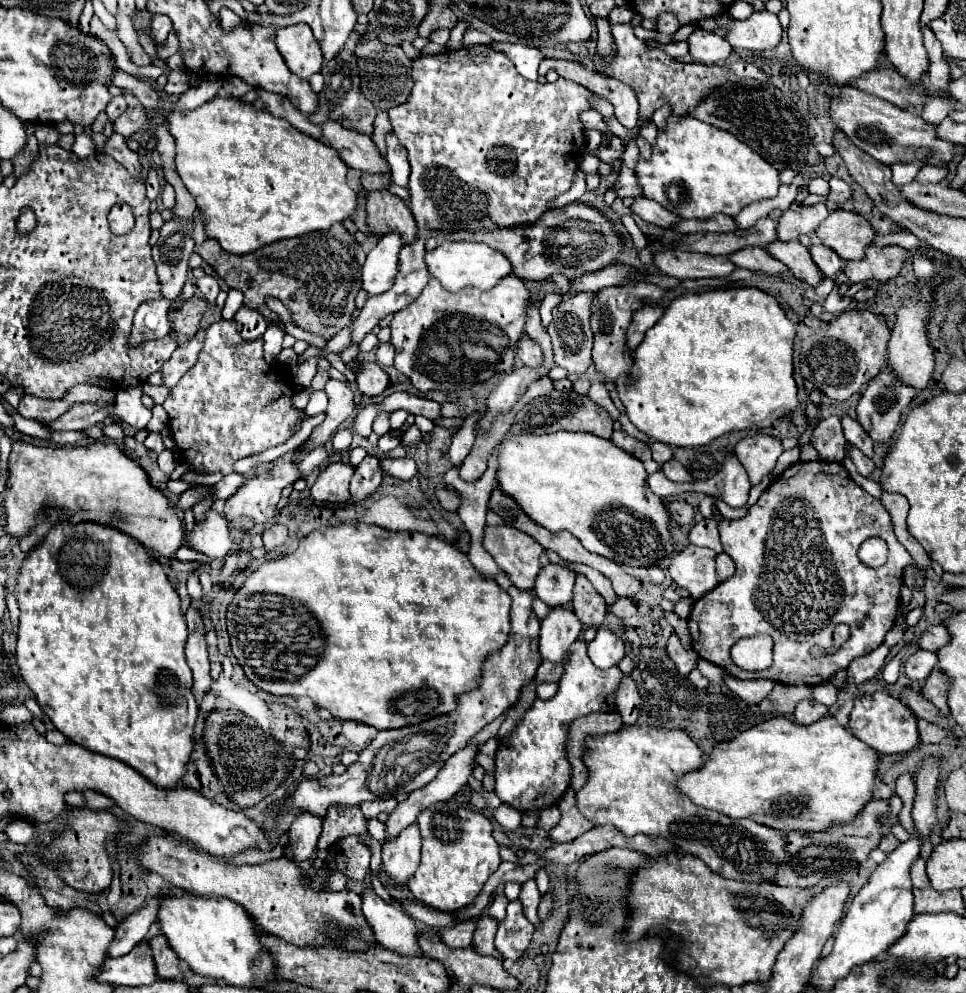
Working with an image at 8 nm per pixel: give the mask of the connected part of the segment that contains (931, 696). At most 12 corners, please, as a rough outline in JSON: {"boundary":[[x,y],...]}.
{"boundary":[[936,670],[922,686],[922,696],[944,716],[950,682]]}

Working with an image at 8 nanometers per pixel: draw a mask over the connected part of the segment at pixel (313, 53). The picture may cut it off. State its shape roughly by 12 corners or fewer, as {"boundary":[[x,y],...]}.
{"boundary":[[306,24],[278,28],[290,72],[308,80],[324,58]]}

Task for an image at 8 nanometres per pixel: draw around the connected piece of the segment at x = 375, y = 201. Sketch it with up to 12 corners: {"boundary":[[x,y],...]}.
{"boundary":[[388,190],[370,192],[366,222],[374,236],[418,238],[410,208]]}

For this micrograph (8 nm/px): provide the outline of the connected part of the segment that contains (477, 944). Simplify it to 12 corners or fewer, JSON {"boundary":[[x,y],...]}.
{"boundary":[[478,920],[474,950],[502,960],[494,946],[496,920]]}

